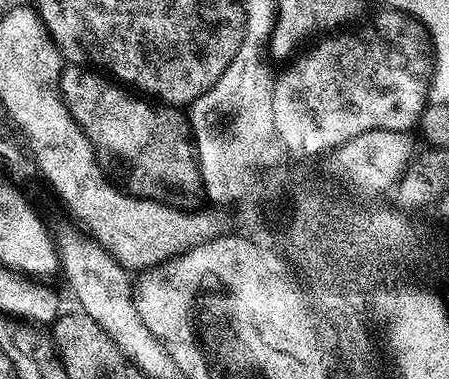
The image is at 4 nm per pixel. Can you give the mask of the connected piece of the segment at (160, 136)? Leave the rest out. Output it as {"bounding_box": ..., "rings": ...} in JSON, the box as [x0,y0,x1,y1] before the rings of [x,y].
{"bounding_box":[60,65,199,209],"rings":[[[85,65],[62,66],[60,89],[61,100],[67,105],[79,129],[83,129],[83,133],[91,141],[93,152],[96,153],[100,166],[110,180],[116,181],[128,194],[136,195],[138,199],[154,199],[157,203],[165,203],[178,209],[194,206],[192,203],[196,201],[197,195],[199,199],[198,184],[185,183],[177,167],[183,166],[185,159],[194,158],[195,143],[191,138],[190,128],[186,126],[186,116],[184,119],[181,116],[184,114],[178,108],[158,105],[148,98],[138,97],[124,86],[118,85],[112,78]]]}

